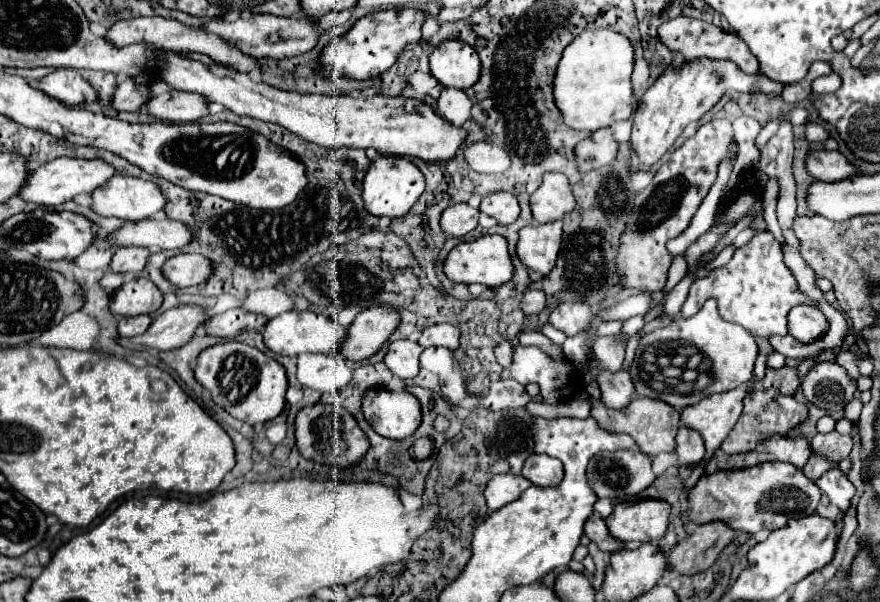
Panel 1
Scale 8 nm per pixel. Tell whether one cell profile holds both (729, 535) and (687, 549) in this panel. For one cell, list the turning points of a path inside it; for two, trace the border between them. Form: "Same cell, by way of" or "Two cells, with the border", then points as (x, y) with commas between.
Same cell, by way of (714, 535)

